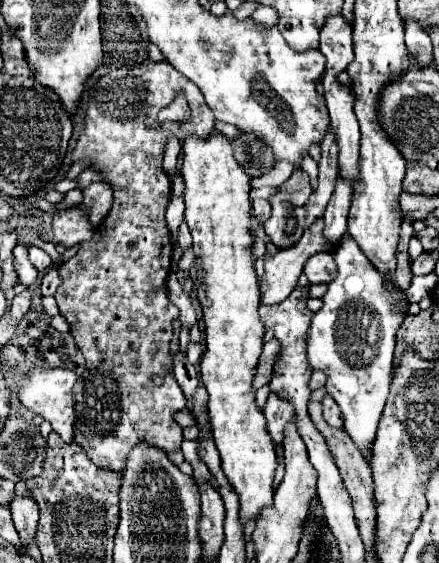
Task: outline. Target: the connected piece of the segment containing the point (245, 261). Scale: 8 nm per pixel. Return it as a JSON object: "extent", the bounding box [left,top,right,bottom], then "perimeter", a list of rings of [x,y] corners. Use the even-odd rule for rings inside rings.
{"extent":[182,132,276,524],"perimeter":[[[210,132],[208,138],[196,138],[190,136],[182,146],[182,178],[186,182],[184,200],[186,200],[186,212],[184,222],[190,228],[190,234],[194,238],[194,254],[196,254],[196,274],[198,274],[198,300],[204,312],[204,326],[206,326],[206,352],[200,362],[200,378],[206,386],[210,400],[208,400],[208,412],[212,420],[212,434],[216,448],[222,458],[222,468],[234,490],[240,498],[240,520],[246,524],[250,518],[258,516],[262,508],[272,504],[272,480],[276,472],[276,454],[274,454],[274,442],[266,430],[266,418],[262,410],[256,406],[256,392],[252,388],[252,380],[256,376],[256,364],[262,354],[262,336],[264,336],[264,324],[258,316],[260,308],[260,290],[258,290],[258,276],[254,270],[254,254],[252,244],[254,236],[250,234],[250,178],[244,174],[240,164],[232,156],[232,142],[222,136],[220,132]]]}

